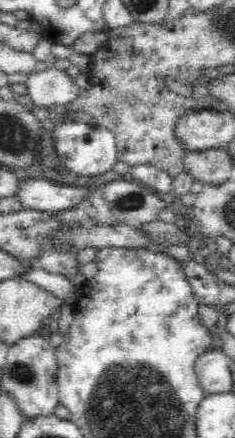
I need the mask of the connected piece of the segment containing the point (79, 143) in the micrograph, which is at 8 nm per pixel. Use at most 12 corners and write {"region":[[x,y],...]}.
{"region":[[55,121],[56,151],[78,176],[113,169],[118,149],[105,128]]}

